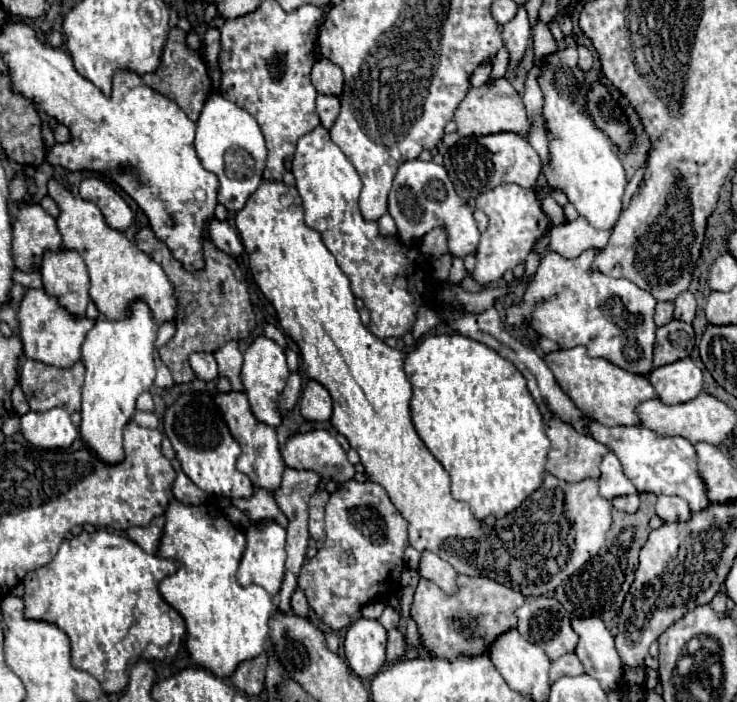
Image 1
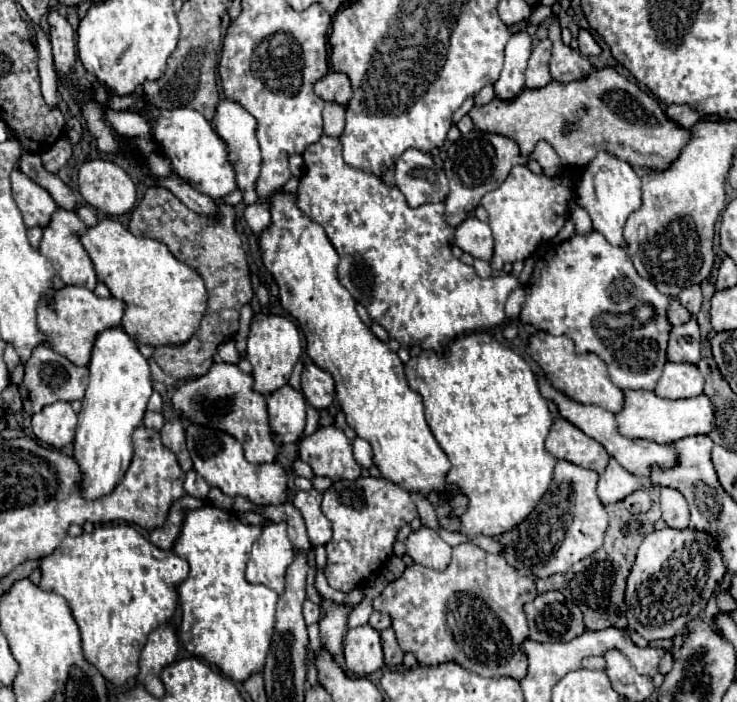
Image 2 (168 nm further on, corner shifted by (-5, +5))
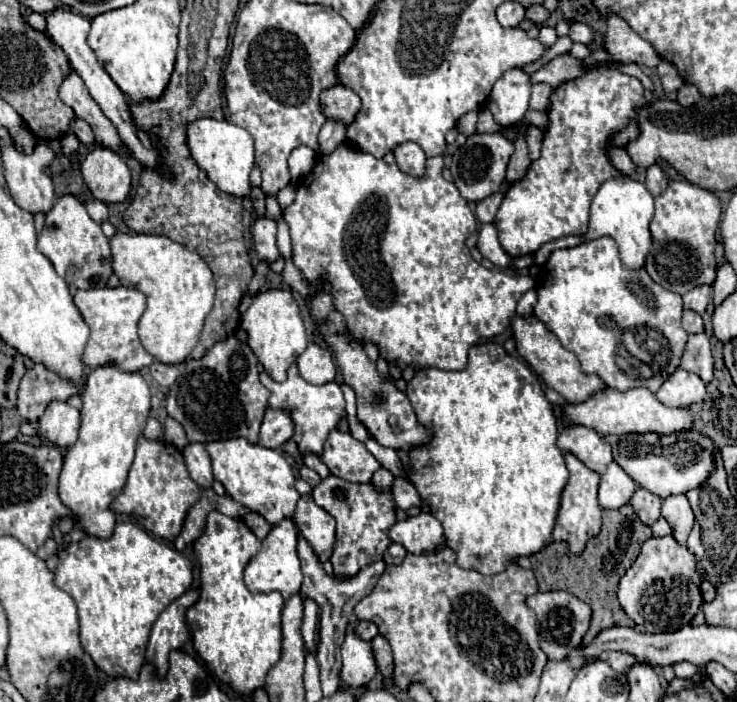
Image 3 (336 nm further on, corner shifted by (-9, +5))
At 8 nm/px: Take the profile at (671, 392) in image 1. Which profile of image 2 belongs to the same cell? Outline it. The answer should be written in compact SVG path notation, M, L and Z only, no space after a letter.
M665 363L663 375L657 381L655 393L663 399L687 399L703 393L705 377L697 365L691 363Z

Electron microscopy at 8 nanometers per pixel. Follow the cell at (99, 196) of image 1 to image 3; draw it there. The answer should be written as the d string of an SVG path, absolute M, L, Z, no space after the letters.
M95 147L81 165L85 185L103 203L121 203L131 191L127 163L107 147Z

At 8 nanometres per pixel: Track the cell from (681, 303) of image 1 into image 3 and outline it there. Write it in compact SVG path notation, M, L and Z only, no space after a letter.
M699 285L683 295L683 307L697 313L703 313L709 301L711 301L711 285Z

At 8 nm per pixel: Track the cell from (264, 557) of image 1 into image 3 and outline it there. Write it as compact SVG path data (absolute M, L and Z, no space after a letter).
M283 519L277 527L273 527L269 531L269 535L261 543L259 553L249 561L249 565L245 569L245 585L249 587L249 591L253 591L253 593L279 591L285 599L299 593L303 573L301 573L301 565L299 565L299 557L297 557L297 537L299 537L297 525L291 519Z

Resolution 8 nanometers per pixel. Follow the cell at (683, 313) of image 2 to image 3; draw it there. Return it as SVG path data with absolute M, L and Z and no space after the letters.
M685 311L683 313L683 329L687 333L701 333L703 331L703 319L695 311Z

